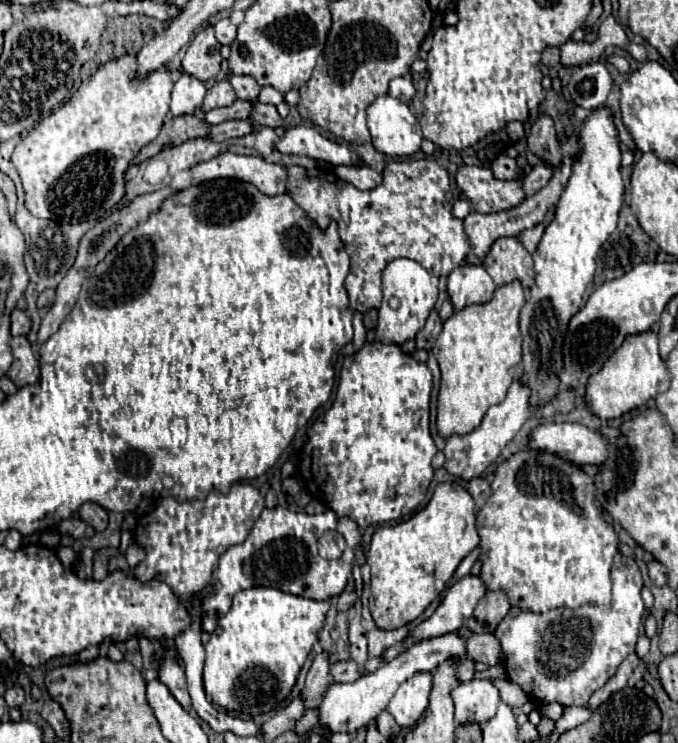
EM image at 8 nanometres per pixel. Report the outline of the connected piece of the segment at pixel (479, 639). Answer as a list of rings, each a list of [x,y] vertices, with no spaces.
[[[492,633],[472,635],[468,641],[468,657],[474,661],[482,661],[486,665],[498,665],[502,661],[502,647]]]

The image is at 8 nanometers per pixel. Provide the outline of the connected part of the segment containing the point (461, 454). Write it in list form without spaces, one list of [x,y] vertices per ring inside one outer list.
[[[516,379],[506,395],[506,399],[500,405],[494,405],[488,409],[486,417],[482,419],[480,427],[474,429],[468,435],[452,435],[446,439],[446,447],[444,447],[444,455],[446,455],[446,463],[444,469],[450,475],[456,475],[464,481],[480,477],[492,463],[496,463],[500,451],[514,439],[514,435],[520,431],[522,423],[530,417],[530,389],[520,385],[520,381]]]

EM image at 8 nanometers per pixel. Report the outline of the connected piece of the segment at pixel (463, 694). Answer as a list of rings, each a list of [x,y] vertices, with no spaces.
[[[484,679],[460,683],[450,695],[456,707],[454,719],[460,725],[490,721],[500,703],[498,689],[490,681],[484,681]]]

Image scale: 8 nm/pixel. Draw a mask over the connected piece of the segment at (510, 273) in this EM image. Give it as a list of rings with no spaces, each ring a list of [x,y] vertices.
[[[516,237],[496,239],[486,255],[484,269],[490,273],[496,287],[504,287],[512,281],[520,281],[524,289],[534,285],[532,255]]]

